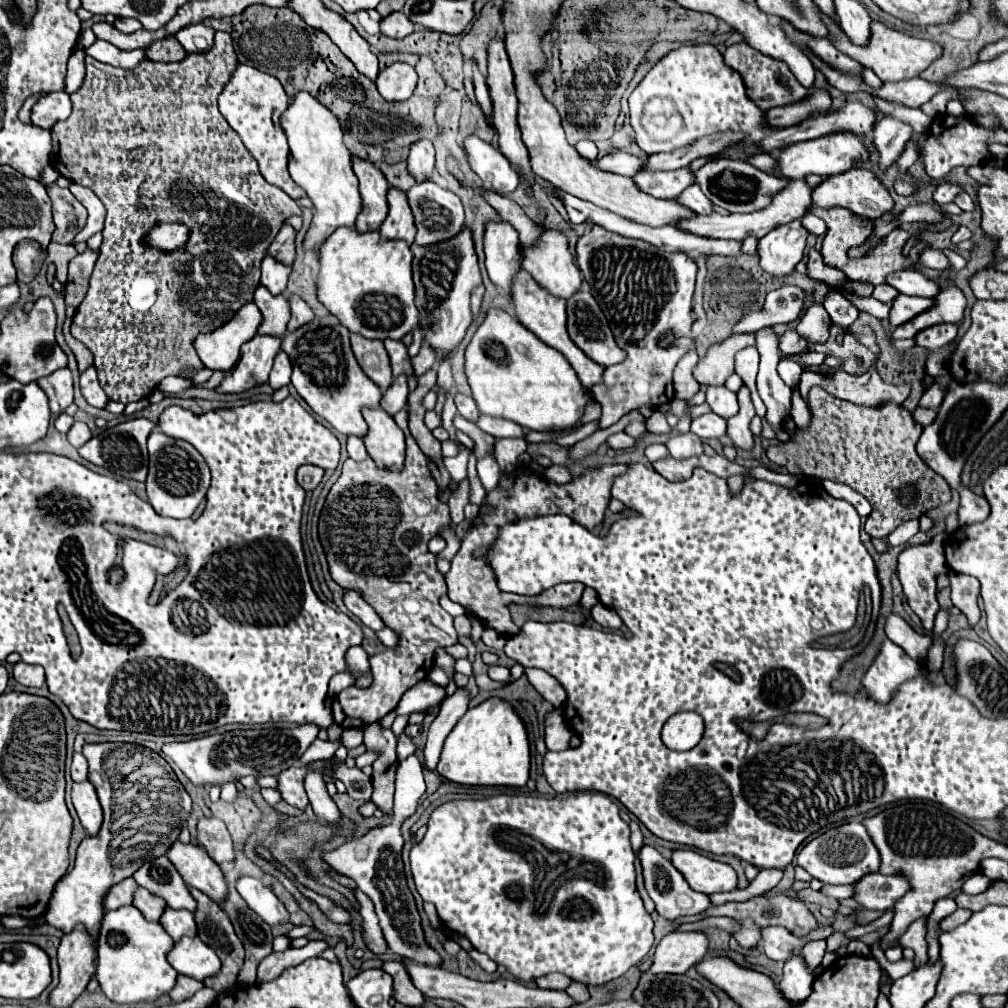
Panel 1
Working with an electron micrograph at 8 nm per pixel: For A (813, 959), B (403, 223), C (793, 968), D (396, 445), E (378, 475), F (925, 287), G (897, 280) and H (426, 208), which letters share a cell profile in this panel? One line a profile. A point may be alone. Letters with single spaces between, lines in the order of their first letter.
A
B
C
D
E
F G
H

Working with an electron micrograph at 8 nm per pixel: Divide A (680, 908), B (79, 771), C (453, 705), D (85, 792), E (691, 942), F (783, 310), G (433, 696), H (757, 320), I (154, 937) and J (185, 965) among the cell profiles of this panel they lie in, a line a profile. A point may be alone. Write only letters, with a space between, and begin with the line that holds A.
A
B
C
D
E
F H
G
I
J

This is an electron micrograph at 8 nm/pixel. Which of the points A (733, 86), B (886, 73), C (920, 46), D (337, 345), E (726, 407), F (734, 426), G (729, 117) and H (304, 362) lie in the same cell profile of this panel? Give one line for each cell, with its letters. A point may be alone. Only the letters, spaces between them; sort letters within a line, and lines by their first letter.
A G
B C
D H
E
F

